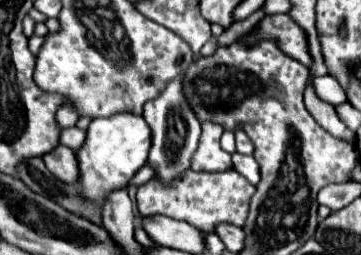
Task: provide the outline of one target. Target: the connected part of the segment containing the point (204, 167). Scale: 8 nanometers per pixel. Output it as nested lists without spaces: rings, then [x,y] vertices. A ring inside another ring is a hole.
[[[203,122],[203,134],[199,140],[199,148],[191,158],[191,170],[195,172],[223,172],[233,166],[231,154],[223,152],[219,146],[219,138],[223,134],[223,126],[215,122]]]

